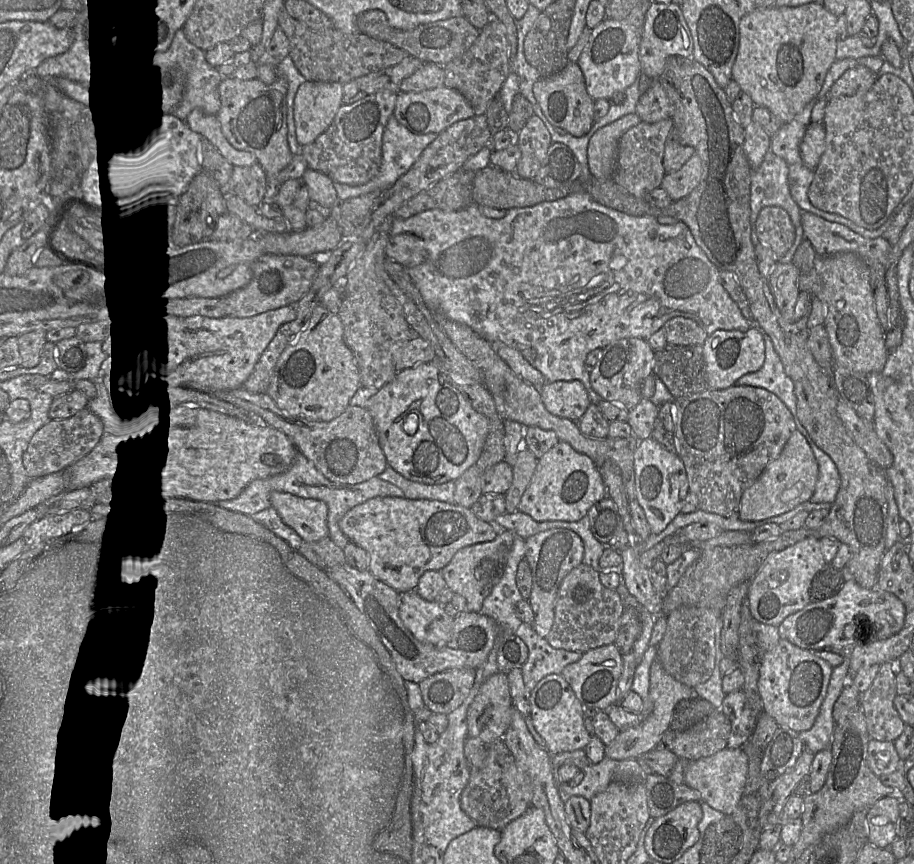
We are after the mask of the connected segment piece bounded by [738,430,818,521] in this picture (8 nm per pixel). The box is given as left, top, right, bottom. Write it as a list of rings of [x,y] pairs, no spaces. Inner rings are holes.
[[[795,430],[781,454],[764,469],[742,494],[738,516],[743,521],[761,521],[784,514],[810,501],[818,480],[818,464],[803,435]]]

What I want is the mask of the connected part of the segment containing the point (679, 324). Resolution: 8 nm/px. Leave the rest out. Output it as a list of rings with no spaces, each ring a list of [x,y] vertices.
[[[685,317],[671,318],[663,328],[668,345],[703,345],[708,337],[694,320]]]

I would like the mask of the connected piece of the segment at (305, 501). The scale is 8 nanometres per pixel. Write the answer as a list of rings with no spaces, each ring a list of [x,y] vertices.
[[[274,491],[270,494],[270,503],[282,521],[295,530],[304,542],[329,537],[325,502]]]

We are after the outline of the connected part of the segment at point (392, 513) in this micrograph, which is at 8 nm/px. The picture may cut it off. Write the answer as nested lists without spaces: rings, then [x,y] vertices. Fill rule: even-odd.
[[[376,497],[348,511],[340,520],[342,533],[363,548],[369,556],[369,572],[399,594],[416,591],[423,573],[441,571],[455,553],[466,546],[493,541],[498,533],[492,524],[477,518],[470,508],[437,500],[407,499],[399,497]]]

